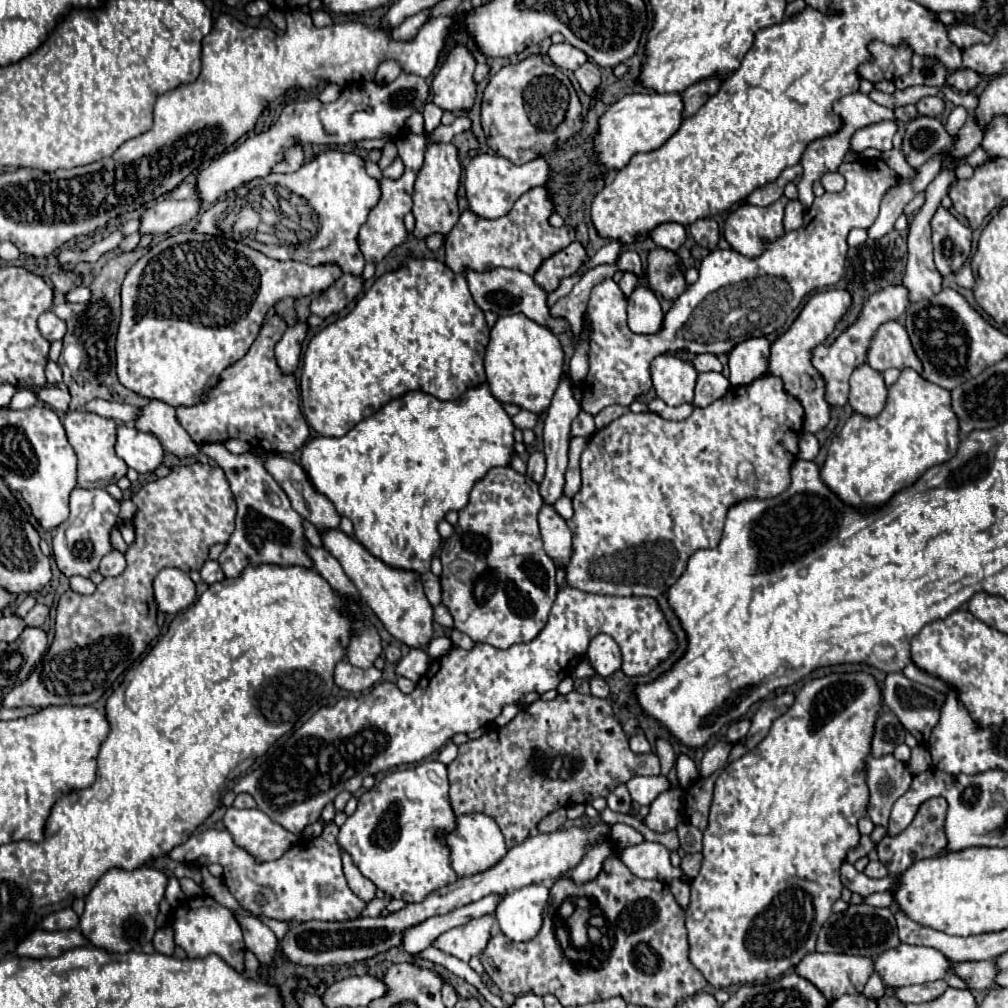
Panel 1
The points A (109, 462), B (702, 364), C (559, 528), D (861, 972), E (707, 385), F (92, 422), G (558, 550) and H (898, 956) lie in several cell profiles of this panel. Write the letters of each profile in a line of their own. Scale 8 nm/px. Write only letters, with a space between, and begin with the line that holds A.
A F
B
C G
D
E
H

